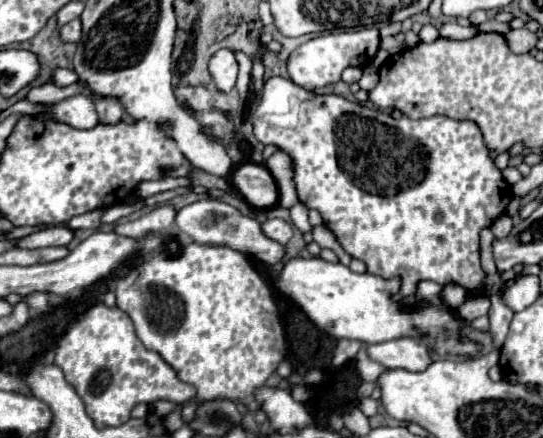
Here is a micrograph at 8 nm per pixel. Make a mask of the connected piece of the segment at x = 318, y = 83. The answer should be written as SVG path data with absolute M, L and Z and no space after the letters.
M374 26L339 28L339 30L329 31L295 48L287 58L287 72L297 86L313 92L317 88L339 82L343 70L349 66L357 66L357 68L367 66L375 58L379 44L379 30Z

